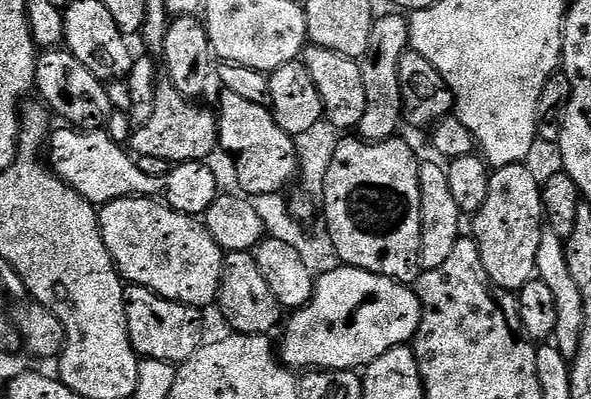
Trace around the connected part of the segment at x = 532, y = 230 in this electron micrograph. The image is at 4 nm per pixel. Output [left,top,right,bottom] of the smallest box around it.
[472,167,544,292]

